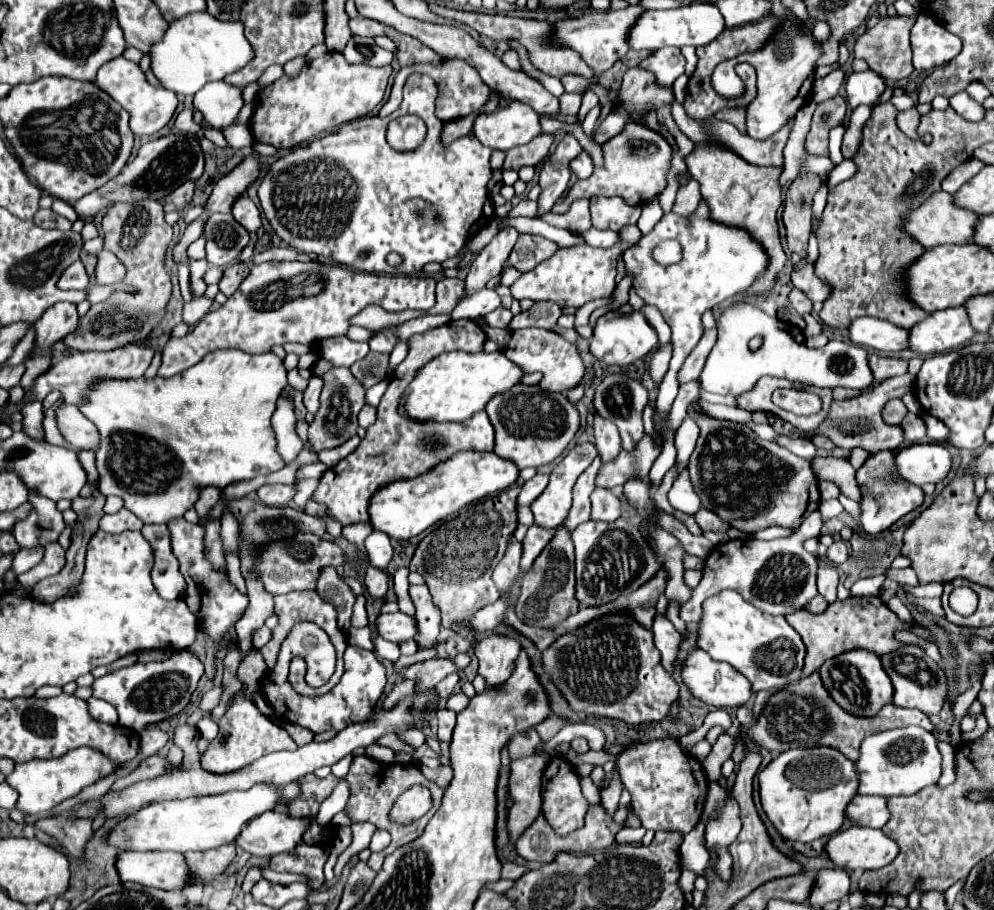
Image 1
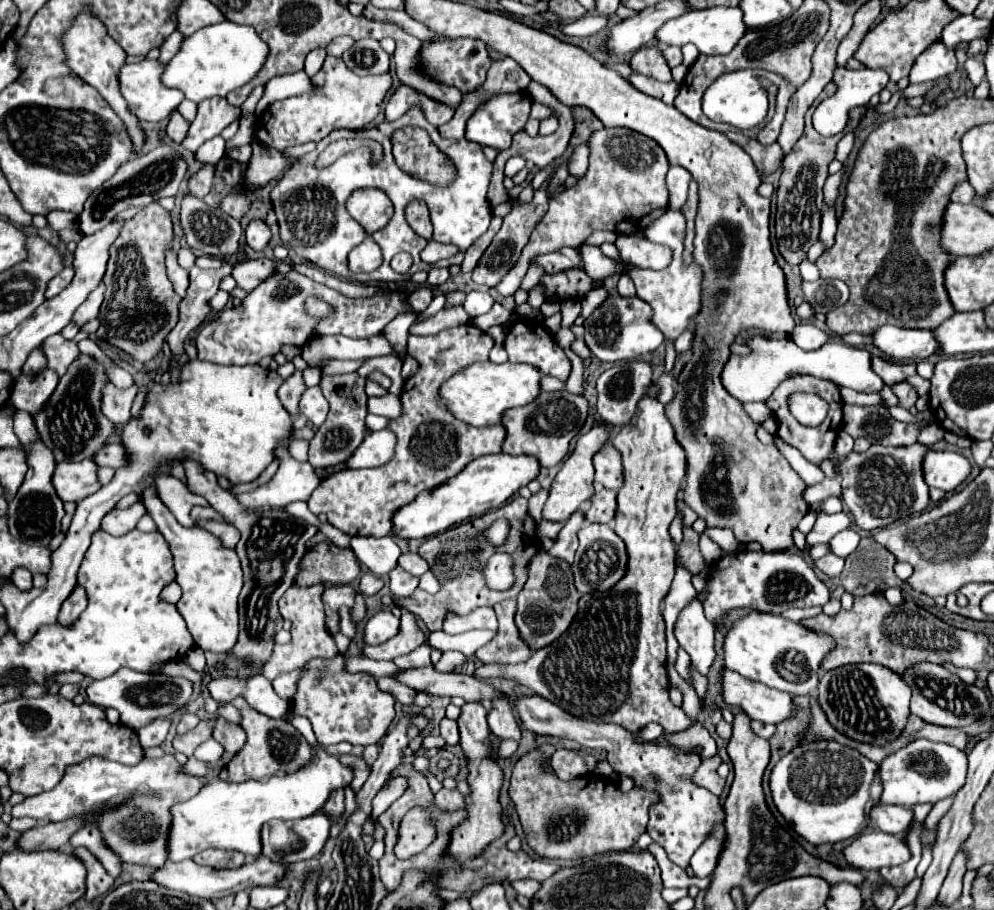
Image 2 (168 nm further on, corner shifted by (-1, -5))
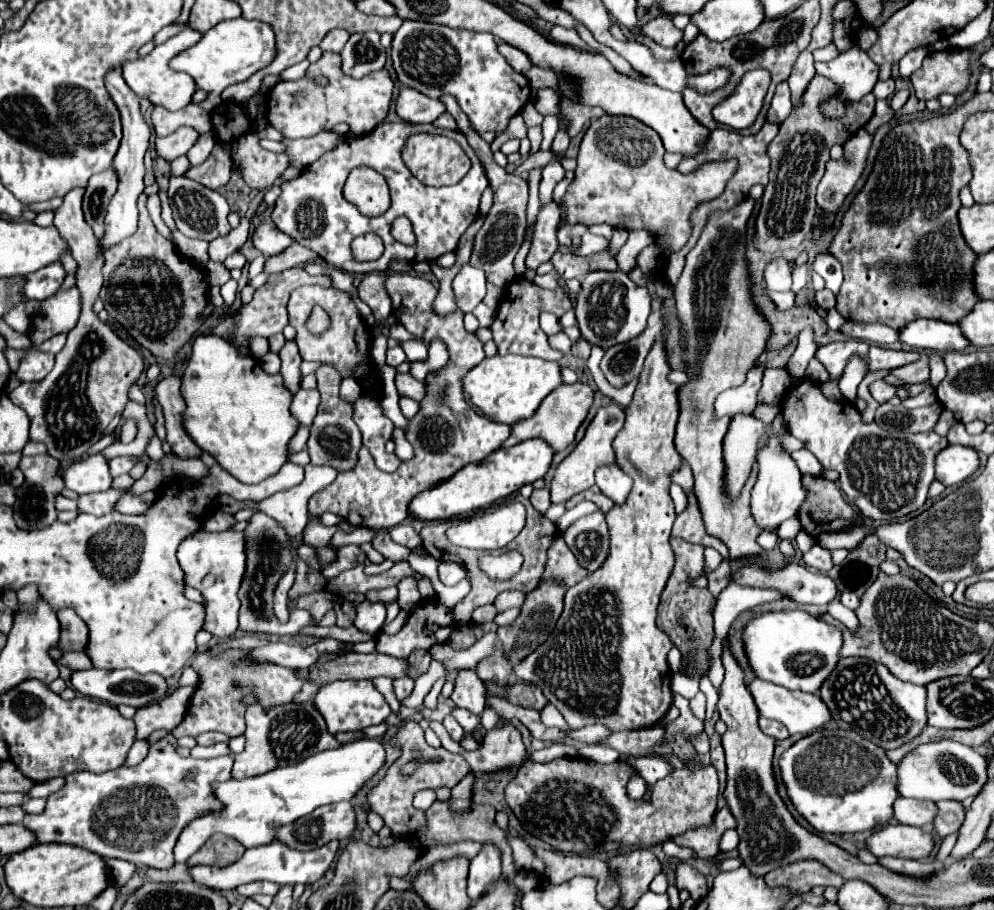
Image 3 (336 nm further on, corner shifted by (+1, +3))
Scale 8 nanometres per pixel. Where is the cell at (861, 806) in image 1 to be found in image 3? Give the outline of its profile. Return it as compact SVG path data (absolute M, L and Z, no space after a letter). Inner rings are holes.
M896 798L894 802L894 820L908 826L930 826L936 812L936 804L928 800Z

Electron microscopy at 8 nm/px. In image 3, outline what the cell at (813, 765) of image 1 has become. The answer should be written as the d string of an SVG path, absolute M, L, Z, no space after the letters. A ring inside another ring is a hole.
M834 726L816 730L810 736L804 736L798 742L794 742L780 756L778 764L782 772L782 782L786 784L786 790L788 790L788 798L816 832L822 832L822 834L868 832L886 824L892 818L892 804L898 796L896 764L886 758L880 746L874 746L872 742L868 742L866 738L862 738L852 730L838 730Z

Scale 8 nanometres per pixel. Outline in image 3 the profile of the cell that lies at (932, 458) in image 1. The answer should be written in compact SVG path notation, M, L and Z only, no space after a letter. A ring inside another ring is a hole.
M950 444L936 454L936 480L944 486L964 482L978 470L978 452L968 446Z

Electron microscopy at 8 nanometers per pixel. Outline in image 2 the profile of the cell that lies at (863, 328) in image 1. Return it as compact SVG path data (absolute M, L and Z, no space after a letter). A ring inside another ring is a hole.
M882 326L872 338L874 346L894 360L926 360L940 352L940 344L930 330Z

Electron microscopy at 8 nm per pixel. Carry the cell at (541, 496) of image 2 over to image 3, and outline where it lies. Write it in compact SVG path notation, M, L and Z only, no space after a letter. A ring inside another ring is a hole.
M542 488L542 490L534 490L532 492L532 496L530 496L530 502L532 502L532 506L540 512L540 514L544 514L548 508L550 508L550 492L548 492L548 488Z

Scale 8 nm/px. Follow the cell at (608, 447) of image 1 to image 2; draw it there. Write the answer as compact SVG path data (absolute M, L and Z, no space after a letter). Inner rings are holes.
M608 442L596 456L594 456L595 490L614 490L618 492L622 488L624 482L624 474L622 474L622 462L618 458L618 450L614 450L612 442Z

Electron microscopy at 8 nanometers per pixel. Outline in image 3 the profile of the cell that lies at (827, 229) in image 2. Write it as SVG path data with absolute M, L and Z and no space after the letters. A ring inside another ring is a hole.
M822 250L816 254L812 268L826 280L826 288L838 294L840 284L842 284L842 266L828 250Z

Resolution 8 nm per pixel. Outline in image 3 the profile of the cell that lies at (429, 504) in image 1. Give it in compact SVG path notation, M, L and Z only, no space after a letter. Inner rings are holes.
M532 438L526 442L520 442L512 448L498 448L492 454L488 454L480 462L470 462L468 466L460 468L452 478L424 490L424 494L418 494L410 506L408 514L416 520L448 520L452 516L468 514L478 508L488 508L500 498L510 496L512 492L520 490L524 484L532 484L538 478L544 478L544 474L550 468L552 462L552 448L542 442L540 438Z

